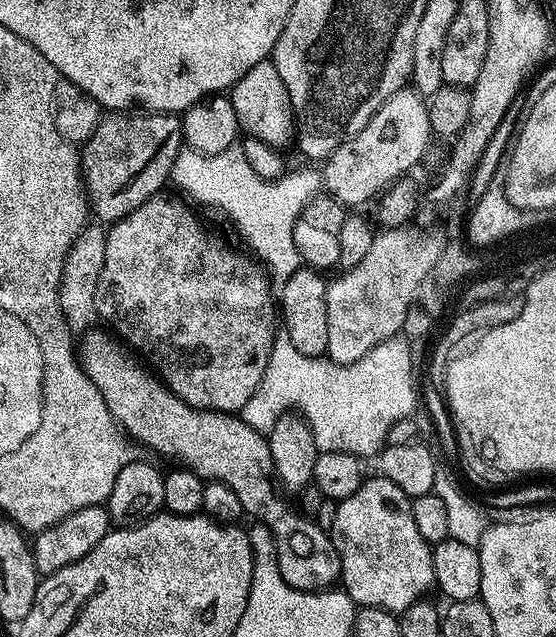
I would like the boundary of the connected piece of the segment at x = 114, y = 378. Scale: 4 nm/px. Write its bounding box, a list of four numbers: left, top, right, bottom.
[81,329,341,591]

